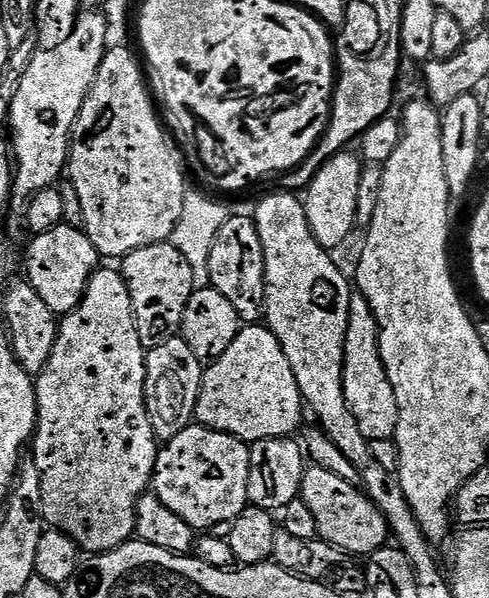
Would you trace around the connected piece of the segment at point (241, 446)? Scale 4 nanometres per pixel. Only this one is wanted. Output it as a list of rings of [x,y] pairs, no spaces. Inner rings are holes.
[[[192,426],[156,451],[153,495],[190,528],[208,530],[219,522],[236,520],[248,507],[250,465],[251,449],[244,441],[212,428]]]

